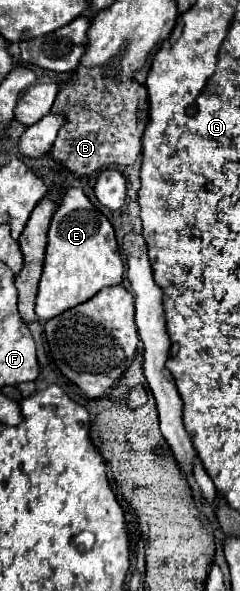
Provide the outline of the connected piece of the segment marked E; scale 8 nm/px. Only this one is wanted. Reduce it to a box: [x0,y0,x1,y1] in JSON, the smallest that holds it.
[36,187,124,321]

